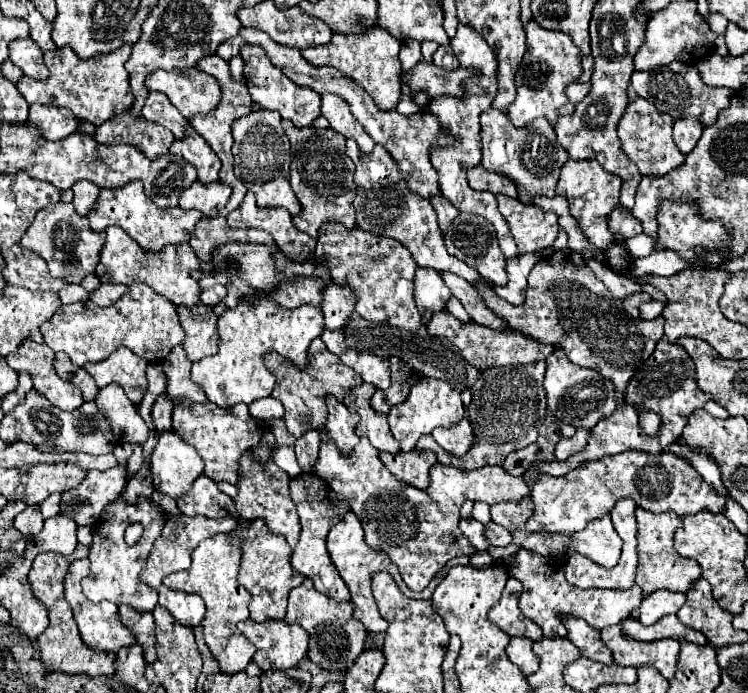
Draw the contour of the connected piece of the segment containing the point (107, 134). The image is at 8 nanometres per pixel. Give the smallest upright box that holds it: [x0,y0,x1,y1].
[94,111,174,159]

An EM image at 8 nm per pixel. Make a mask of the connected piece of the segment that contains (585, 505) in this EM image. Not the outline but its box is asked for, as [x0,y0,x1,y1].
[526,451,726,533]

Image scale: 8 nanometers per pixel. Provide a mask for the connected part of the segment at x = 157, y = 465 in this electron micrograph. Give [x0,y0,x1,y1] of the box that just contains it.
[152,431,202,497]

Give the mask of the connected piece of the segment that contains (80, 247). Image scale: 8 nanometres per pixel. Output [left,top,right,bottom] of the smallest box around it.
[22,201,106,283]

